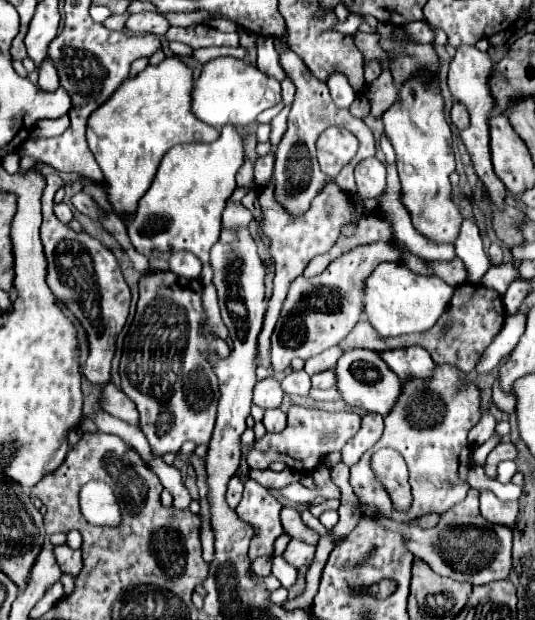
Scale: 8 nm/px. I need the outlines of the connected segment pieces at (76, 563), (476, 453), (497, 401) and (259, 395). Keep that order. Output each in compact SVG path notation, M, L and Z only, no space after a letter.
M58 545L52 551L56 555L58 565L64 569L64 573L74 575L74 577L80 573L80 569L82 569L82 553L80 551L70 549L68 545Z
M494 435L492 439L488 439L484 445L480 445L480 447L474 447L472 449L472 453L470 453L470 465L484 465L484 459L488 457L488 453L490 453L490 449L496 445L500 441L500 435Z
M498 380L492 387L492 400L494 404L504 412L514 412L516 400L511 394L503 393L504 391L500 388Z
M268 377L264 381L258 381L254 387L254 405L262 407L262 409L276 409L282 403L282 387L276 379Z

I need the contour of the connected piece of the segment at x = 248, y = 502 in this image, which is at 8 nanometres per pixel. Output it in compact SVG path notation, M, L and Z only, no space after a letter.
M252 479L246 483L244 497L240 505L236 507L236 515L242 521L252 523L260 529L260 543L264 543L264 537L270 539L270 553L254 553L250 561L258 557L274 555L274 541L284 533L282 523L280 523L280 509L282 509L282 503L276 497L272 497L266 487L258 485Z

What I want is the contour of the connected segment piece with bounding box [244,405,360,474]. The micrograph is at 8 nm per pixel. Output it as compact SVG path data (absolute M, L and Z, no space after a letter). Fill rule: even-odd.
M292 405L288 411L288 427L282 433L266 433L262 439L256 439L248 453L244 455L248 467L268 467L270 461L286 463L287 467L304 474L312 474L324 457L332 451L340 451L348 439L352 439L360 429L360 415L352 411L320 411L320 409L306 409L300 405ZM289 460L289 462L287 462ZM302 461L302 463L292 463Z

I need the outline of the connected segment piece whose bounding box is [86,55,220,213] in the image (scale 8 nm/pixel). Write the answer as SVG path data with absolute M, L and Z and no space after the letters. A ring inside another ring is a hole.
M172 55L158 65L148 65L136 77L126 79L122 87L118 87L118 91L90 115L86 131L88 147L104 173L106 193L116 211L136 211L140 197L152 185L162 155L170 147L202 141L200 137L204 133L206 143L218 139L220 131L192 113L192 89L192 69ZM192 131L196 137L192 137Z

